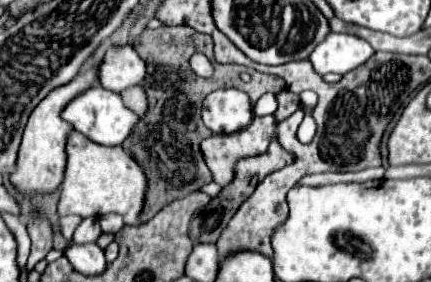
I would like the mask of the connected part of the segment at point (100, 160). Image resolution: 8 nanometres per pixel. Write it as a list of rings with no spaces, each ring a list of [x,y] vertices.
[[[70,131],[66,139],[66,173],[60,189],[60,201],[58,201],[58,215],[80,215],[80,217],[102,217],[106,213],[118,213],[126,225],[138,227],[138,217],[142,211],[146,191],[146,175],[136,165],[136,161],[122,149],[122,147],[104,147],[88,137],[84,137],[78,131]]]

